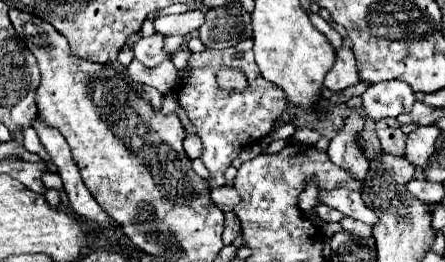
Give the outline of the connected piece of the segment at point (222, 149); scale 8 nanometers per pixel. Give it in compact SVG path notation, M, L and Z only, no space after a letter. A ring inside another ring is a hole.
M245 39L237 43L235 47L229 47L225 51L203 51L203 53L191 53L189 65L193 67L189 71L189 77L183 81L183 87L179 89L179 105L187 111L191 123L197 129L197 135L203 141L203 155L201 161L211 171L213 179L209 181L211 187L225 185L225 169L231 165L231 161L241 153L245 145L257 143L261 137L265 137L273 123L279 119L279 115L287 109L285 93L265 81L259 73L259 67L253 59L253 41ZM221 67L235 67L245 73L247 89L241 93L227 93L225 89L217 87L215 77Z

